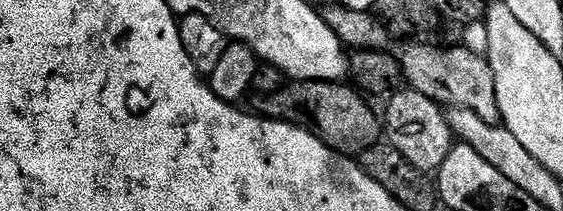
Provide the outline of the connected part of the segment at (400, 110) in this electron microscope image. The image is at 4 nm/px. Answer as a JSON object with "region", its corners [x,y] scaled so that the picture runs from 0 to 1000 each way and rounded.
{"region":[[[725,417],[712,422],[689,469],[693,483],[684,540],[680,521],[680,616],[687,640],[689,687],[702,697],[737,796],[773,815],[787,777],[787,758],[794,758],[808,687],[792,526],[744,436]]]}

